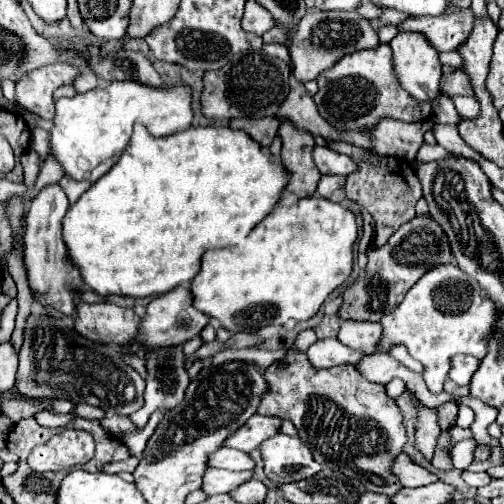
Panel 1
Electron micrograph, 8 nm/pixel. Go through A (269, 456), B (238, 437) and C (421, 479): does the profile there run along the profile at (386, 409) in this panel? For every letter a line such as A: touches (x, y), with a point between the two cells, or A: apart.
A: touches (310, 450)
B: touches (270, 415)
C: touches (395, 474)

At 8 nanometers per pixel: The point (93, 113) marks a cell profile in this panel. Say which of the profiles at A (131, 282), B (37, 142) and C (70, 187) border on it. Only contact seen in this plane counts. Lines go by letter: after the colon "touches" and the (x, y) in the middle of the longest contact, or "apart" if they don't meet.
A: touches (129, 143)
B: touches (49, 142)
C: touches (77, 179)

